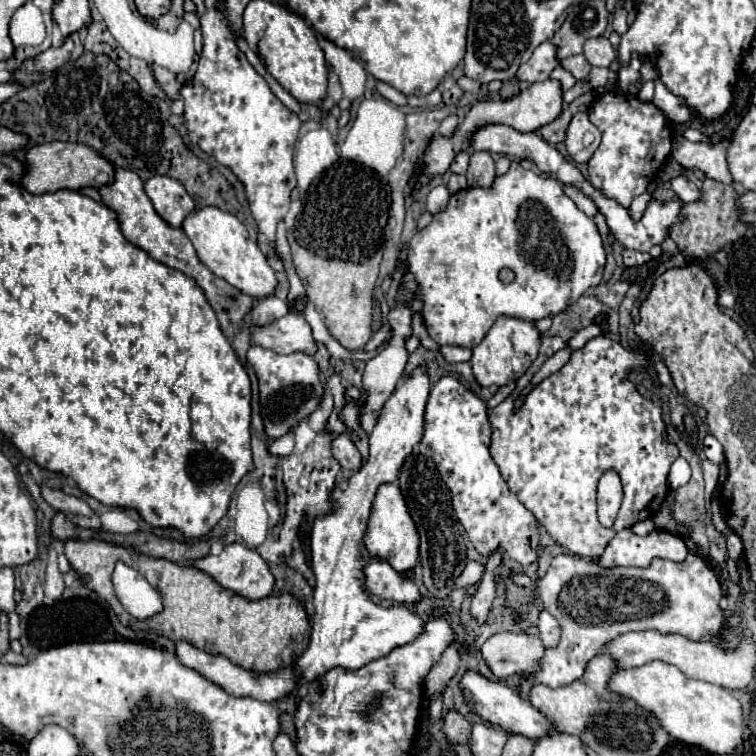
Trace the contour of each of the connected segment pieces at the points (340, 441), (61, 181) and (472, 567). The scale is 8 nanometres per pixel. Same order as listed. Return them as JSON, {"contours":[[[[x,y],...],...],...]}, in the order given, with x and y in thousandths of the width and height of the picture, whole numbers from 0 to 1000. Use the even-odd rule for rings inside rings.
{"contours":[[[[447,573],[439,581],[439,602],[444,604],[444,610],[452,615],[452,620],[458,623],[468,623],[471,618],[479,615],[478,601],[474,599],[471,589],[466,586],[466,581],[458,573]]],[[[69,187],[37,197],[34,202],[37,226],[29,237],[29,247],[40,255],[71,255],[79,250],[111,250],[111,247],[135,247],[138,242],[151,242],[151,218],[135,208],[127,197],[98,187]]],[[[622,742],[622,745],[614,750],[614,755],[611,755],[611,761],[606,763],[606,769],[601,769],[601,776],[632,774],[638,758],[640,758],[640,750],[638,750],[635,745],[630,745],[630,742]]]]}

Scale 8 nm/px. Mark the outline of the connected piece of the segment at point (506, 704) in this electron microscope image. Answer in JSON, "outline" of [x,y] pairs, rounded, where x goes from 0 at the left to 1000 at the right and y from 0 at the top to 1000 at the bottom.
{"outline":[[[616,888],[611,893],[611,901],[608,901],[608,909],[614,914],[614,922],[619,925],[619,935],[622,940],[627,940],[630,946],[635,946],[640,954],[651,956],[651,959],[659,959],[675,970],[685,970],[685,972],[696,972],[701,978],[714,978],[720,972],[728,972],[733,970],[735,964],[730,962],[730,956],[712,940],[701,933],[701,927],[693,927],[680,911],[672,909],[672,903],[667,901],[653,901],[653,898],[646,898],[640,896],[638,890],[632,888]]]}

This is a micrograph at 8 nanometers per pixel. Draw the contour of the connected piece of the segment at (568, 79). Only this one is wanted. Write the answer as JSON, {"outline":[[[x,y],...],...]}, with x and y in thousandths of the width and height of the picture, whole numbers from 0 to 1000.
{"outline":[[[741,86],[728,97],[728,102],[730,102],[730,104],[738,104],[738,107],[743,110],[743,118],[746,118],[746,120],[757,118],[757,115],[759,115],[759,110],[762,110],[759,99],[757,99],[754,94],[749,94],[746,89],[741,89]]]}

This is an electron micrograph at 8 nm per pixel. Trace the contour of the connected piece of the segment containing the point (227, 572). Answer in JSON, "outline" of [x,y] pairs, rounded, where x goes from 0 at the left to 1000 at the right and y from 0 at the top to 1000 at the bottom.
{"outline":[[[320,718],[299,721],[291,734],[272,734],[267,739],[257,739],[257,742],[251,742],[251,747],[270,755],[272,761],[278,761],[296,779],[304,779],[304,782],[310,782],[325,792],[333,792],[333,795],[354,790],[365,774],[365,766],[362,766],[360,755],[354,753],[352,742],[347,742],[347,737],[336,726],[328,726]]]}

